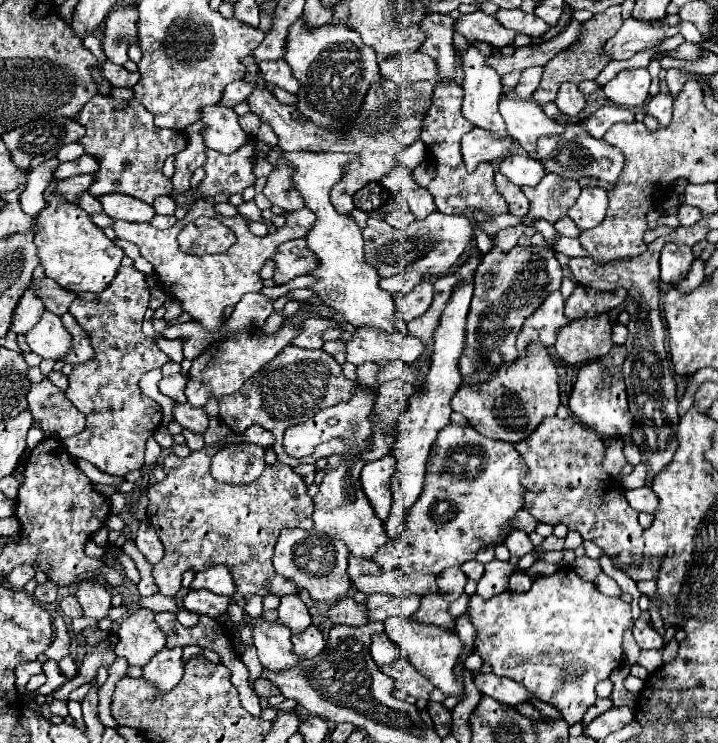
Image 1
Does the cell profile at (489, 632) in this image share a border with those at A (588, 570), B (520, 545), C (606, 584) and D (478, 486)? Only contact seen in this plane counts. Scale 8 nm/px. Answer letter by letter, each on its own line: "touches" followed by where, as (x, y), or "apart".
A: touches (581, 576)
B: apart
C: touches (603, 593)
D: apart

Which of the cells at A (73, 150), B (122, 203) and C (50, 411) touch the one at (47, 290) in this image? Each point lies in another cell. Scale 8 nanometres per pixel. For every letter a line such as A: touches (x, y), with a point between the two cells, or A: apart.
A: apart
B: apart
C: apart

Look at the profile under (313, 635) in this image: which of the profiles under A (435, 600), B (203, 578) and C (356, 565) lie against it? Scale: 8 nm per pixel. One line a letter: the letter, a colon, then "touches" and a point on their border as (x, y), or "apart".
A: apart
B: apart
C: apart

